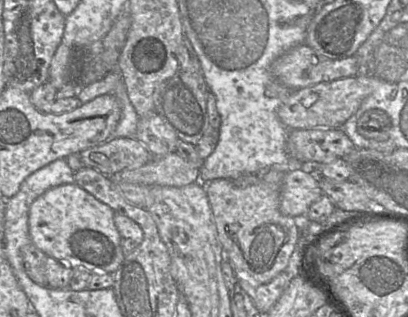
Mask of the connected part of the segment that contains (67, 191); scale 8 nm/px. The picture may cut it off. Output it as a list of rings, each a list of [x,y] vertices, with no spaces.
[[[76,183],[63,184],[39,196],[29,210],[29,235],[31,243],[48,257],[64,261],[73,270],[84,268],[92,274],[114,274],[124,259],[120,234],[114,223],[115,212]]]

